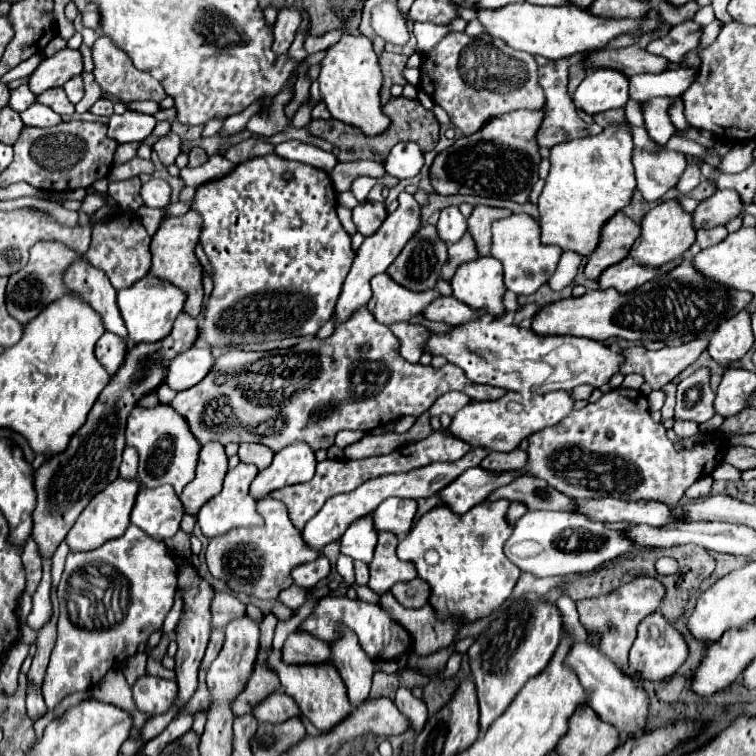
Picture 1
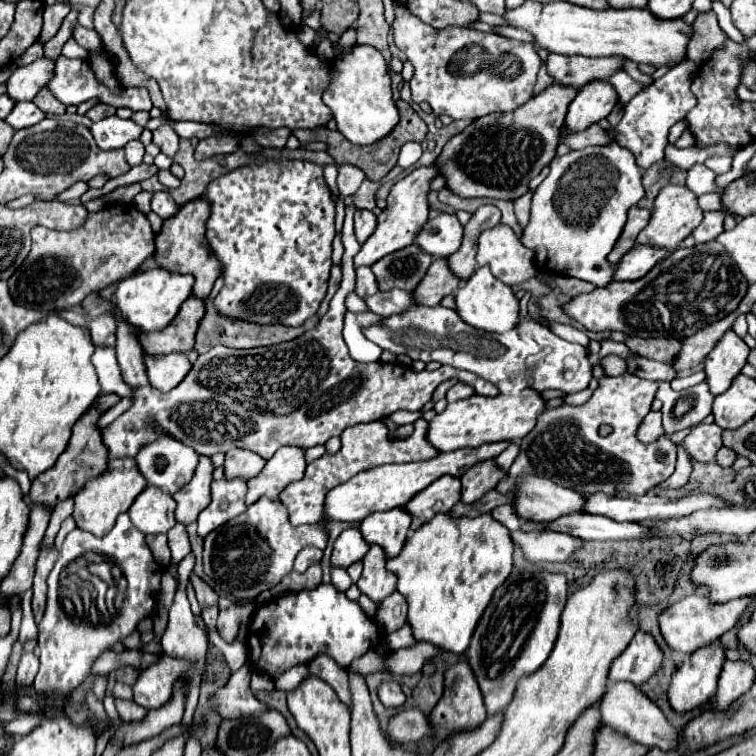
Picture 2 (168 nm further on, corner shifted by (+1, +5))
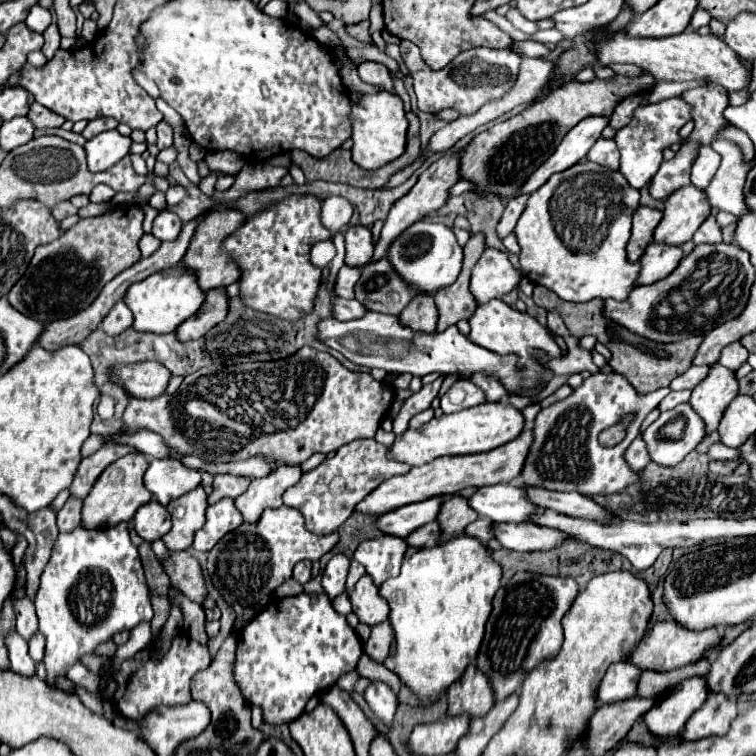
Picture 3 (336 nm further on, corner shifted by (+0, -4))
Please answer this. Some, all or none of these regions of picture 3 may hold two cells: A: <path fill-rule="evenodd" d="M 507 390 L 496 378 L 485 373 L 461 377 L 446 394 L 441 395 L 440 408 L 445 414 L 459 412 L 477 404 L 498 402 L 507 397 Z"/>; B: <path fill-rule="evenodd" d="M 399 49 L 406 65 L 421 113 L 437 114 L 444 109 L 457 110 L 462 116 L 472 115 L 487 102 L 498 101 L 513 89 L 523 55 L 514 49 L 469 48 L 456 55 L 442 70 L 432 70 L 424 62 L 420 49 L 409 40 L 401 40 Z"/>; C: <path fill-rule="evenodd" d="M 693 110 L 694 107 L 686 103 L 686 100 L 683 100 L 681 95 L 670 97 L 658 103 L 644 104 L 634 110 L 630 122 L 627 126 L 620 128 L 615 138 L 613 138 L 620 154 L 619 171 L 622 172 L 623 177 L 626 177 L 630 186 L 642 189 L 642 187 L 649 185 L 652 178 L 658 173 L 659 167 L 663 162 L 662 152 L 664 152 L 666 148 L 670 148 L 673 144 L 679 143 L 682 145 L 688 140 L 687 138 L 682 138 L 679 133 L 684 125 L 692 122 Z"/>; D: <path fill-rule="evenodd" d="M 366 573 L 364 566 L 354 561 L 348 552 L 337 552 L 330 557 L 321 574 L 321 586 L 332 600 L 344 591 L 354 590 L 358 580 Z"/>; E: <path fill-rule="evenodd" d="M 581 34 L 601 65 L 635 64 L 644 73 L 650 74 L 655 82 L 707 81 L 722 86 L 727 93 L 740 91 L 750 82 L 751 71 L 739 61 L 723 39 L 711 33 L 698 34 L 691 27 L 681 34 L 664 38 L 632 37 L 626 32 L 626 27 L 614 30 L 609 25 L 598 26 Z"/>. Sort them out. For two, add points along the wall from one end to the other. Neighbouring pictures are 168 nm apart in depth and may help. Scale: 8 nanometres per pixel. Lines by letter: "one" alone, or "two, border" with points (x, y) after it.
A: two, border (466, 377), (481, 390), (485, 400)
B: one
C: one
D: two, border (352, 558), (346, 575), (345, 585), (347, 590)
E: one

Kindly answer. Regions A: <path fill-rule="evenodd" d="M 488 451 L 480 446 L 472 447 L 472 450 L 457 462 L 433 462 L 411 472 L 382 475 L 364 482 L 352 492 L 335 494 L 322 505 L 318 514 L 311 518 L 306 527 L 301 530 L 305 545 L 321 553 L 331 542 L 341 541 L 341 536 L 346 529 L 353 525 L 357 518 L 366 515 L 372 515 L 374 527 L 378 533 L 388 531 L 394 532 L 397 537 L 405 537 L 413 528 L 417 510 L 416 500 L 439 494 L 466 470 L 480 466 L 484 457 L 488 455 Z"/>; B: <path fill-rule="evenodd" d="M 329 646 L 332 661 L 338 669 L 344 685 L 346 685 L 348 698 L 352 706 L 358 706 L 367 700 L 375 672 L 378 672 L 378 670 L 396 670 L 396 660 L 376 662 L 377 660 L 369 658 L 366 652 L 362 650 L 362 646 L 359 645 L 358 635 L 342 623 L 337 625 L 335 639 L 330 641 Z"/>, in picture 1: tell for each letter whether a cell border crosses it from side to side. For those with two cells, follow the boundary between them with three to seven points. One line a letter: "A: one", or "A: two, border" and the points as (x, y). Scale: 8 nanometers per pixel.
A: two, border (415, 501), (410, 498), (390, 496), (372, 514)
B: one

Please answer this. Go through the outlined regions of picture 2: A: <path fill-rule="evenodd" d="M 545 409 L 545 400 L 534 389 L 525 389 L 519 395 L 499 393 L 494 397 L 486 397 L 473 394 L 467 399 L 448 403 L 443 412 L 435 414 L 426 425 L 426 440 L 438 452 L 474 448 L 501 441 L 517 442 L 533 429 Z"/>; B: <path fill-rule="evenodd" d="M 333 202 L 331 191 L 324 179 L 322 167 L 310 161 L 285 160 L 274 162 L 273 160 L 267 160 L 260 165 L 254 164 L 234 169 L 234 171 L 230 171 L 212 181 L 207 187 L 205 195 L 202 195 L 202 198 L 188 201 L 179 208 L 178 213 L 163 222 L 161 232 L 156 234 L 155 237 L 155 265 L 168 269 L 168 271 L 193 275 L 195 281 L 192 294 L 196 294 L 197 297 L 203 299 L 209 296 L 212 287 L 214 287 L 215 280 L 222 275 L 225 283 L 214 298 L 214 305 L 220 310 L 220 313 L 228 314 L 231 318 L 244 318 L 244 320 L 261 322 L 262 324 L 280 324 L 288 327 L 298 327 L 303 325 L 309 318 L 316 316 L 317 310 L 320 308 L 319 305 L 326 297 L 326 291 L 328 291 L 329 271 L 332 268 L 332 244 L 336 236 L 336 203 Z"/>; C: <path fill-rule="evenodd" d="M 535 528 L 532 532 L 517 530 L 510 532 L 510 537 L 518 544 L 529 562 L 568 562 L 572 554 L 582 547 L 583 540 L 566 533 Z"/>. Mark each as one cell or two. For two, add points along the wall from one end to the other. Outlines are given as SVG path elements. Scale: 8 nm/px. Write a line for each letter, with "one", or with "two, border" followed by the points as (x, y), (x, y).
A: one
B: two, border (202, 198), (209, 202), (210, 207), (205, 224), (206, 241), (222, 267), (222, 274)
C: one

